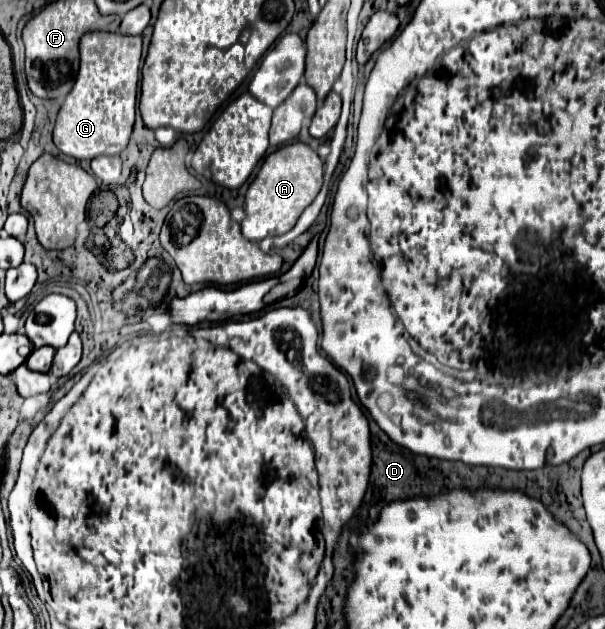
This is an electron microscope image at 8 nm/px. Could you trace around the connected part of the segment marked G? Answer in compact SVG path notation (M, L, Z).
M88 32L79 42L80 65L76 84L66 96L56 124L54 124L54 146L76 160L92 160L100 154L120 154L134 126L134 112L137 112L138 84L142 54L142 36L124 36L118 32Z

